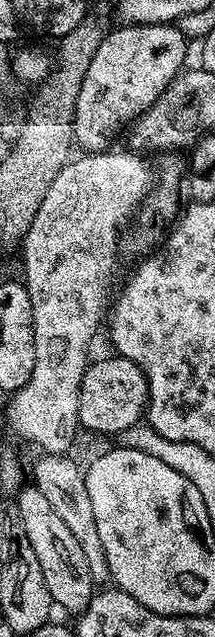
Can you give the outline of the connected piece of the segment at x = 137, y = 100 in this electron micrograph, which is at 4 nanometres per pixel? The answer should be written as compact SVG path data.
M128 24L115 26L97 46L89 70L77 94L74 143L87 152L102 152L119 131L136 116L149 110L171 81L184 71L188 37L171 24Z

